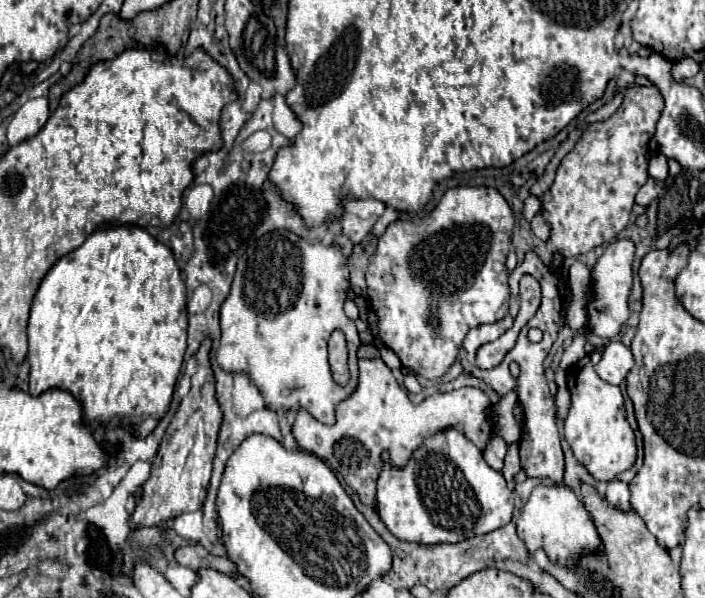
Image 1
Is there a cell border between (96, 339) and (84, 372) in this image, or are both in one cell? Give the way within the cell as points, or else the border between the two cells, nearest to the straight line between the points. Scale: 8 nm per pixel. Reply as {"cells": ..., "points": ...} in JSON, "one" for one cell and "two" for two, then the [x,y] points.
{"cells":"one","points":[[90,344]]}

